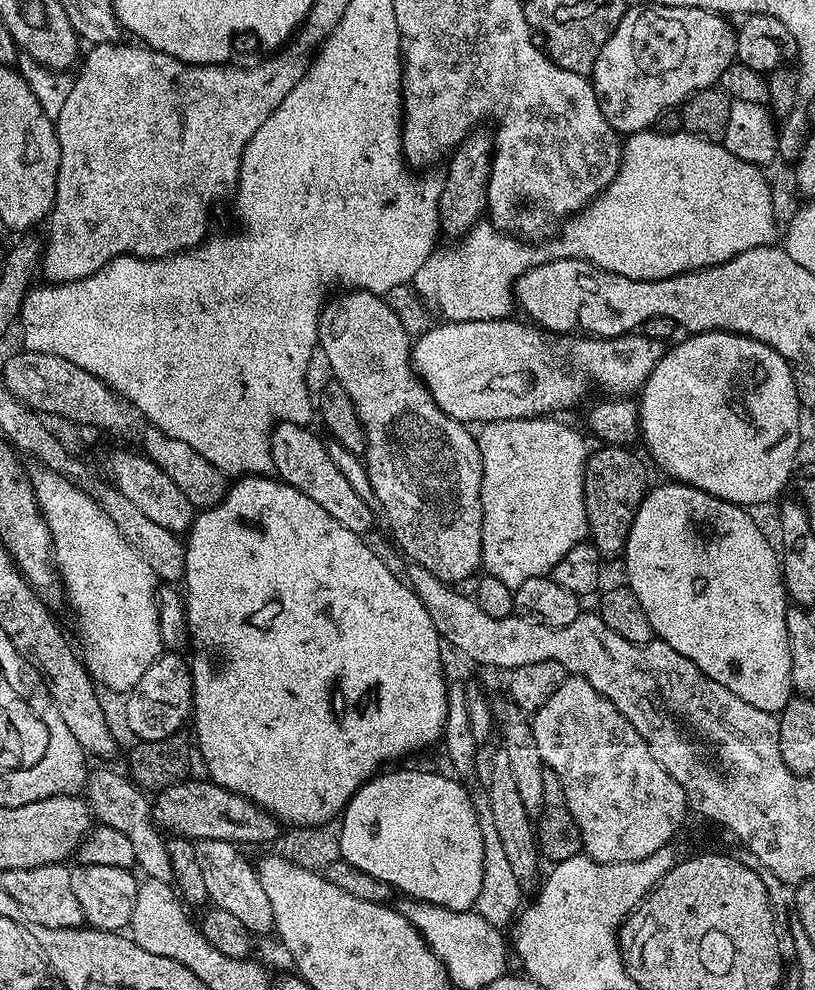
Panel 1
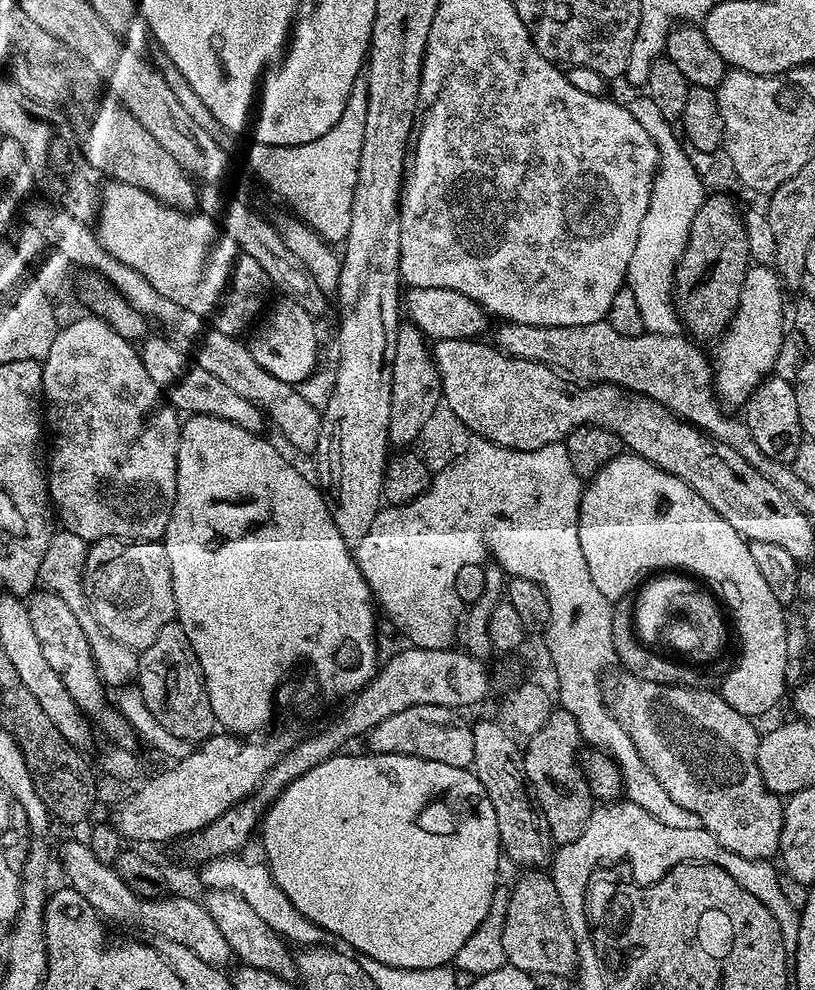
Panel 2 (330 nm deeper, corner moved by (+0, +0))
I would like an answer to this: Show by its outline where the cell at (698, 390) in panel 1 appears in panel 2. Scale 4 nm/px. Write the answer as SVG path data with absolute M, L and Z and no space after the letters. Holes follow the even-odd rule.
M753 263L742 282L738 308L728 324L728 330L719 337L714 358L714 391L721 405L747 404L750 394L773 371L780 347L785 347L784 313L785 289L775 267Z

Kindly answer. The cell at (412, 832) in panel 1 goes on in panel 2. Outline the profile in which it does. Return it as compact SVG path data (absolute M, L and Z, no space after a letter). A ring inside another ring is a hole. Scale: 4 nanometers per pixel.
M372 752L368 756L341 754L318 762L280 792L280 797L268 808L258 829L258 840L264 843L266 865L274 881L282 888L287 898L294 902L299 913L304 914L317 929L329 932L349 944L347 947L360 956L374 958L395 968L442 968L455 961L458 950L466 946L466 938L478 930L478 922L486 918L494 890L498 887L496 871L500 868L502 849L498 834L498 818L494 818L494 806L476 773L443 762L427 761L426 758Z

